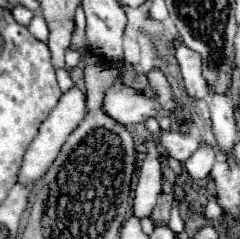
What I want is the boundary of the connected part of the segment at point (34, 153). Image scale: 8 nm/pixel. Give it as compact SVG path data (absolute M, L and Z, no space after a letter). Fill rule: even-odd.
M71 87L69 91L65 91L59 99L59 103L55 105L55 109L49 113L49 117L41 123L39 127L39 135L35 137L35 141L31 143L29 151L25 153L23 159L23 167L19 171L19 181L25 185L35 183L47 169L49 165L55 161L55 157L59 155L59 149L63 147L63 143L67 141L67 137L71 135L71 131L81 123L81 119L85 117L85 95L79 87Z

